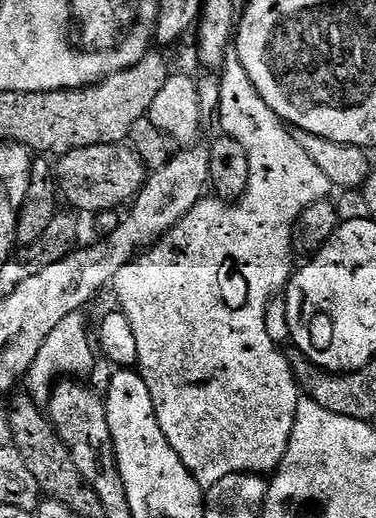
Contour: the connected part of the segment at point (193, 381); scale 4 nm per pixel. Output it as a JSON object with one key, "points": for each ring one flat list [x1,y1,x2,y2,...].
{"points":[[231,49,226,52,223,66,218,75,220,127,218,130,224,135,233,137,233,141,238,141,245,148,245,153,249,153,247,192,237,201,224,201,218,197,202,198,199,203,193,205,193,209,190,209,188,215,167,235,164,235,155,246,148,247,142,254,131,260,131,263,124,265,113,277,113,288,115,287,115,295,119,298,118,310,125,317,129,317,129,325,133,325,133,333,137,337,137,357,139,358,137,370,143,376,145,385,153,397,161,433,165,433,165,437,169,441,169,445,173,445,177,457,181,457,181,461,187,466,189,473,204,489,217,485,217,481,221,481,221,477,229,477,237,473,253,475,274,472,289,449,289,437,293,433,293,421,297,417,297,405,301,398,301,392,295,381,295,374,291,371,291,362,281,350,280,344,275,343,269,337,266,328,266,307,291,282,293,274,291,228,294,227,297,217,301,217,301,213,308,205,328,198,333,191,329,177,313,161,306,146,300,140,298,143,291,136,292,128,284,123,277,113,273,113,273,109,269,109,269,105,265,105,261,93,257,93,257,85,253,85,253,81,249,81,249,73,245,73,245,65,241,65,238,51]]}

